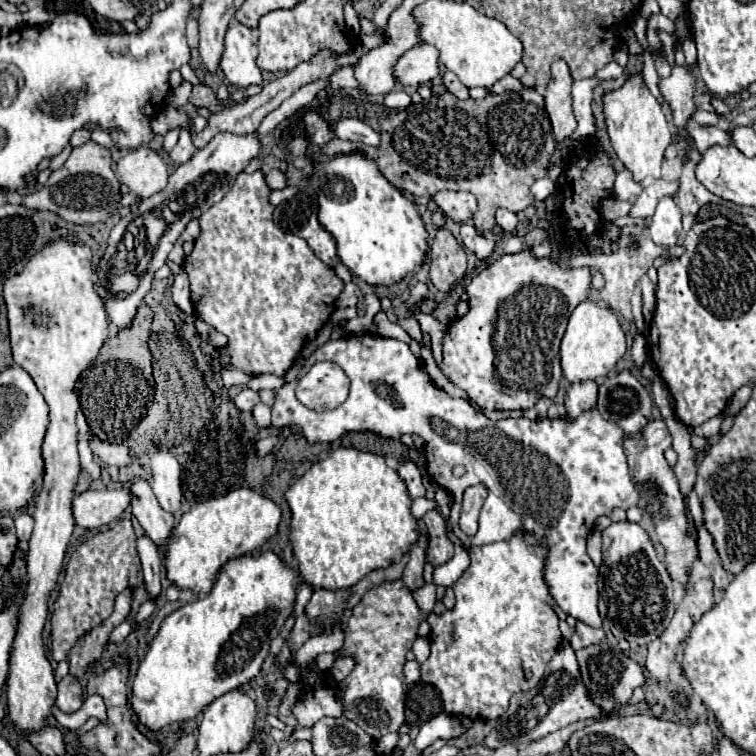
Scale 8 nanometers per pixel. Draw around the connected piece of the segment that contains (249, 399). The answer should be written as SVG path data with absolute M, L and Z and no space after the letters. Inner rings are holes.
M243 389L235 395L235 405L241 409L241 411L251 411L257 403L259 403L259 393L257 391L251 391L251 389Z

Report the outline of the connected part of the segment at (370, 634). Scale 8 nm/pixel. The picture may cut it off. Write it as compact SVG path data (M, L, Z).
M403 581L373 587L361 603L353 607L353 615L347 621L343 651L355 655L357 665L351 675L341 681L343 715L363 727L373 739L399 731L405 723L407 683L403 677L403 665L405 653L417 639L419 623L421 611Z

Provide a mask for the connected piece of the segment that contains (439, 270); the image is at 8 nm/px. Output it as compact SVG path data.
M437 231L435 243L431 245L431 281L439 291L449 291L455 281L459 281L467 271L467 255L463 247L455 241L451 231Z

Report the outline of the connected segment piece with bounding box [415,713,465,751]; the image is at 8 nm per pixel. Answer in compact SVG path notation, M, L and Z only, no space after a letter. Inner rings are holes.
M439 713L419 729L419 735L415 737L415 747L417 751L423 751L437 739L455 739L463 733L463 729L465 727L461 723L461 717Z

